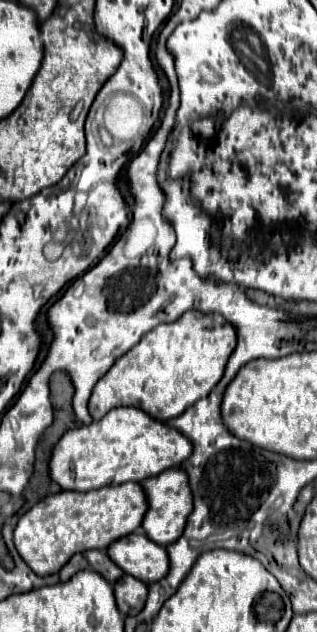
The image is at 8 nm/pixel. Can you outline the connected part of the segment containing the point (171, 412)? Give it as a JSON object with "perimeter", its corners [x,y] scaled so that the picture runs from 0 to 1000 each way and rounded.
{"perimeter":[[[596,491],[558,509],[502,513],[495,519],[464,525],[432,547],[420,547],[388,566],[375,566],[356,576],[356,582],[293,614],[281,633],[281,652],[293,665],[312,665],[369,642],[426,642],[476,655],[483,661],[527,668],[533,661],[577,655],[590,642],[609,642],[628,630],[647,630],[678,614],[691,598],[703,598],[716,566],[735,560],[741,547],[748,547],[748,522],[697,497],[666,497],[666,494],[647,497],[628,491]]]}

